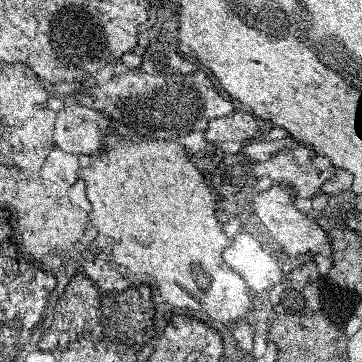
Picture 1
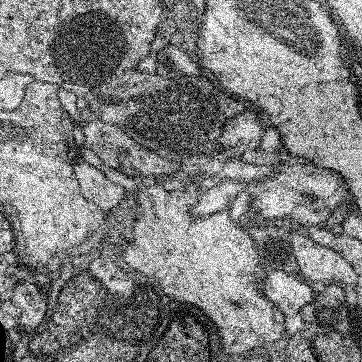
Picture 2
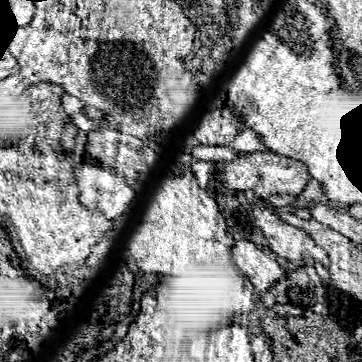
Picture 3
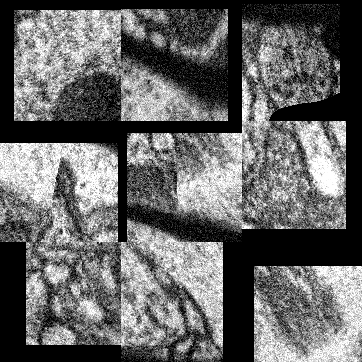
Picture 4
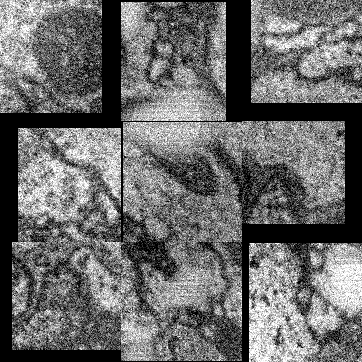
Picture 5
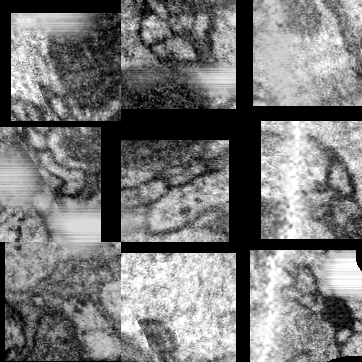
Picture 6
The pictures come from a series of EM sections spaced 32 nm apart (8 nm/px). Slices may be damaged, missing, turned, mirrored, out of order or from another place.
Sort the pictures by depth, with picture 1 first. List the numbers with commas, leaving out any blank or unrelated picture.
1, 3, 2, 5, 6, 4

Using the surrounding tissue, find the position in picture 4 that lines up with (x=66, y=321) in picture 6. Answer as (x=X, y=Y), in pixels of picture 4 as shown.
(x=296, y=139)

